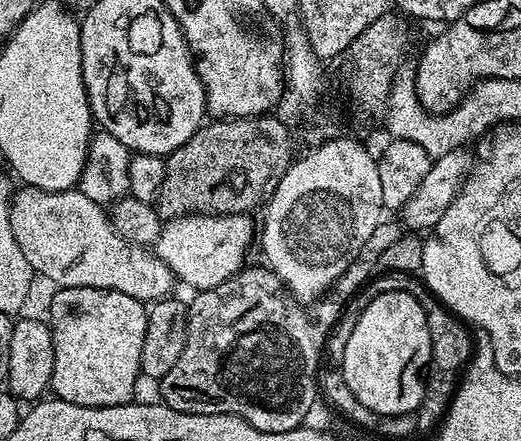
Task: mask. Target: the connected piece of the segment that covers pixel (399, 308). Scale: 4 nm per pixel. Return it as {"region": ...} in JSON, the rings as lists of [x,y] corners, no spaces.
{"region":[[[382,290],[368,306],[364,306],[364,314],[356,322],[352,334],[348,337],[348,346],[344,346],[344,354],[340,358],[342,364],[341,383],[348,386],[352,394],[368,410],[381,416],[409,416],[418,411],[426,393],[424,373],[434,351],[430,341],[430,323],[416,298],[405,290]]]}

